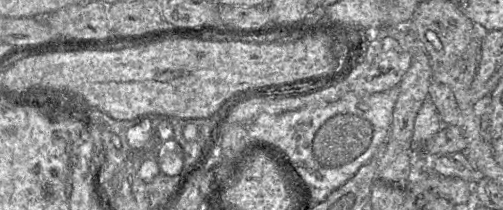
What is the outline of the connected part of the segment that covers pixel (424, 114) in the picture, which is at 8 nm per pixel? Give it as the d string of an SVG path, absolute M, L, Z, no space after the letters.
M429 96L424 100L414 121L413 156L423 154L423 145L443 127L440 115Z

